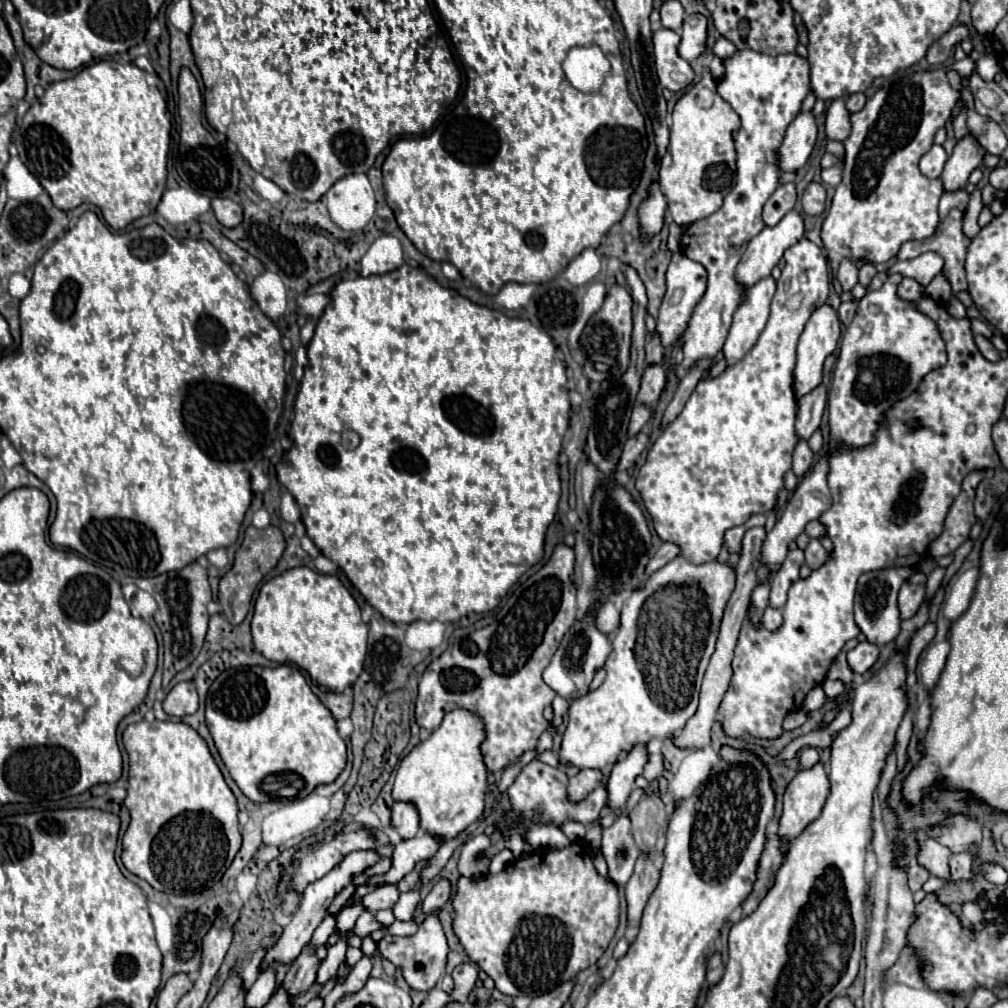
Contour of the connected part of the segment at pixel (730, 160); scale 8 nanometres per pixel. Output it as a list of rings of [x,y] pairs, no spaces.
[[[708,69],[702,80],[686,92],[674,106],[668,152],[660,166],[660,190],[666,196],[668,212],[678,226],[688,226],[718,212],[736,176],[736,132],[740,118],[716,92],[716,82]]]

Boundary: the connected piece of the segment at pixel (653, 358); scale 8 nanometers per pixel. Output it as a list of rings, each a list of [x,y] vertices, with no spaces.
[[[654,334],[652,340],[646,344],[646,362],[648,364],[660,364],[664,356],[664,346],[660,342],[660,334]]]

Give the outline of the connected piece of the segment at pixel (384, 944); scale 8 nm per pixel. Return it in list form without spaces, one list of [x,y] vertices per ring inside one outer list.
[[[426,916],[426,920],[420,924],[420,928],[414,936],[406,936],[406,938],[384,936],[378,942],[378,950],[384,958],[388,958],[392,964],[396,964],[402,970],[410,988],[432,990],[434,984],[438,982],[442,970],[444,970],[448,944],[446,944],[446,936],[444,936],[444,930],[442,930],[442,924],[440,924],[438,916]]]

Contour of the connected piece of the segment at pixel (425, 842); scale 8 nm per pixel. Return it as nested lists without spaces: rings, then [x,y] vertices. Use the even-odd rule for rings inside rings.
[[[416,836],[416,838],[396,844],[394,866],[390,868],[390,874],[386,874],[386,882],[396,884],[402,876],[412,872],[412,868],[418,860],[434,856],[438,852],[438,848],[442,846],[442,842],[444,842],[442,836]]]

